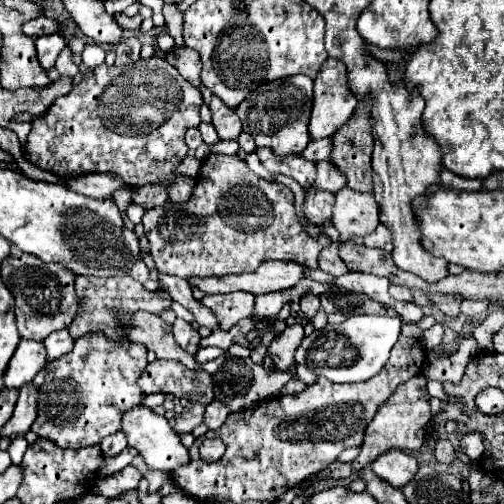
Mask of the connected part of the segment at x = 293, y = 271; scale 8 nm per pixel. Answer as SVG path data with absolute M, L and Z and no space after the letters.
M265 261L253 273L227 275L223 279L195 279L193 287L199 287L205 293L231 293L231 291L249 291L255 295L273 293L293 287L303 279L303 267L291 261Z

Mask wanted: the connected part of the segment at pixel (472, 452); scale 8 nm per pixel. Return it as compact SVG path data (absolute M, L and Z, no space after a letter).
M469 433L460 438L461 450L473 461L478 462L483 457L485 445L479 433Z

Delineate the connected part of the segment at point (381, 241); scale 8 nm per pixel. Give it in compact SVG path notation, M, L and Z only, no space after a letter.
M381 223L371 235L367 235L363 239L363 243L367 243L367 247L381 247L385 251L393 251L393 243L391 243L391 231L387 231L387 227Z

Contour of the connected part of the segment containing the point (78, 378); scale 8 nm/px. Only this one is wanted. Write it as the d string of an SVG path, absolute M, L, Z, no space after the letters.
M83 335L71 353L45 367L47 375L39 389L43 397L37 401L37 419L31 431L53 439L59 447L79 449L101 443L121 429L121 413L143 401L137 379L145 365L147 349L137 343L115 345L105 335Z

